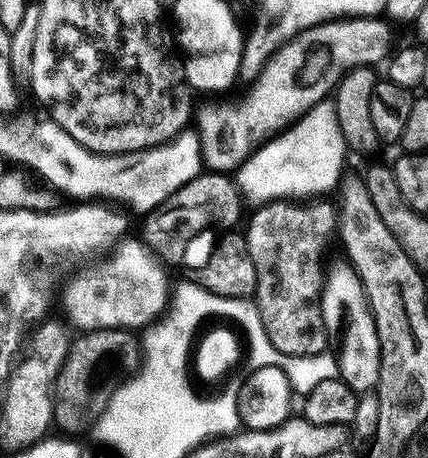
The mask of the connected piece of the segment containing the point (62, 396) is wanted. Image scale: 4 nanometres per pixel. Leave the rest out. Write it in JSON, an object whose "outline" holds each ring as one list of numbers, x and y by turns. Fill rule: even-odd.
{"outline":[[95,328,91,332,84,332,76,335,70,341,67,349,67,357,65,358,61,370,55,379,55,387,53,389,53,424,57,429,60,428,60,433,75,434,79,427,83,424,83,419,87,416,87,407,91,404,91,391,95,388,95,379,98,378,102,372,111,372,118,364,123,364,126,360,138,361,141,356,141,344,138,339,135,340,130,331,122,328]]}

